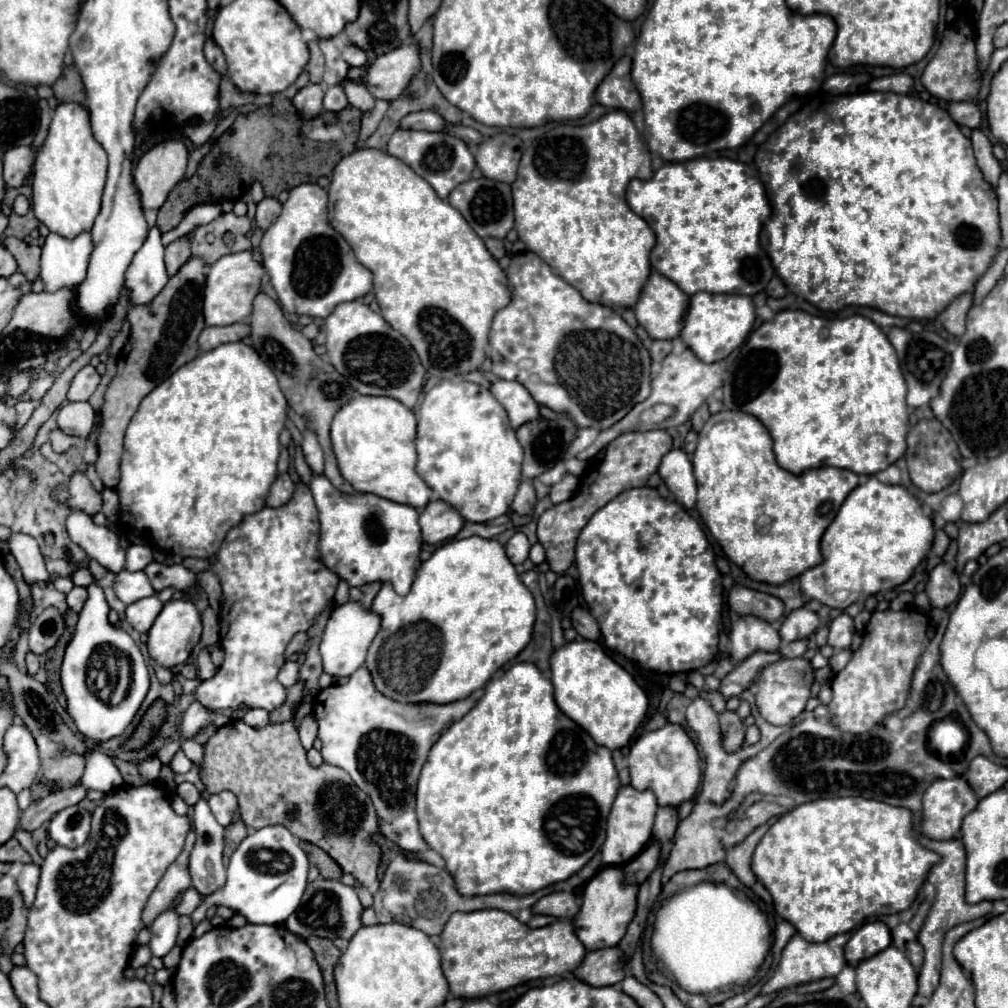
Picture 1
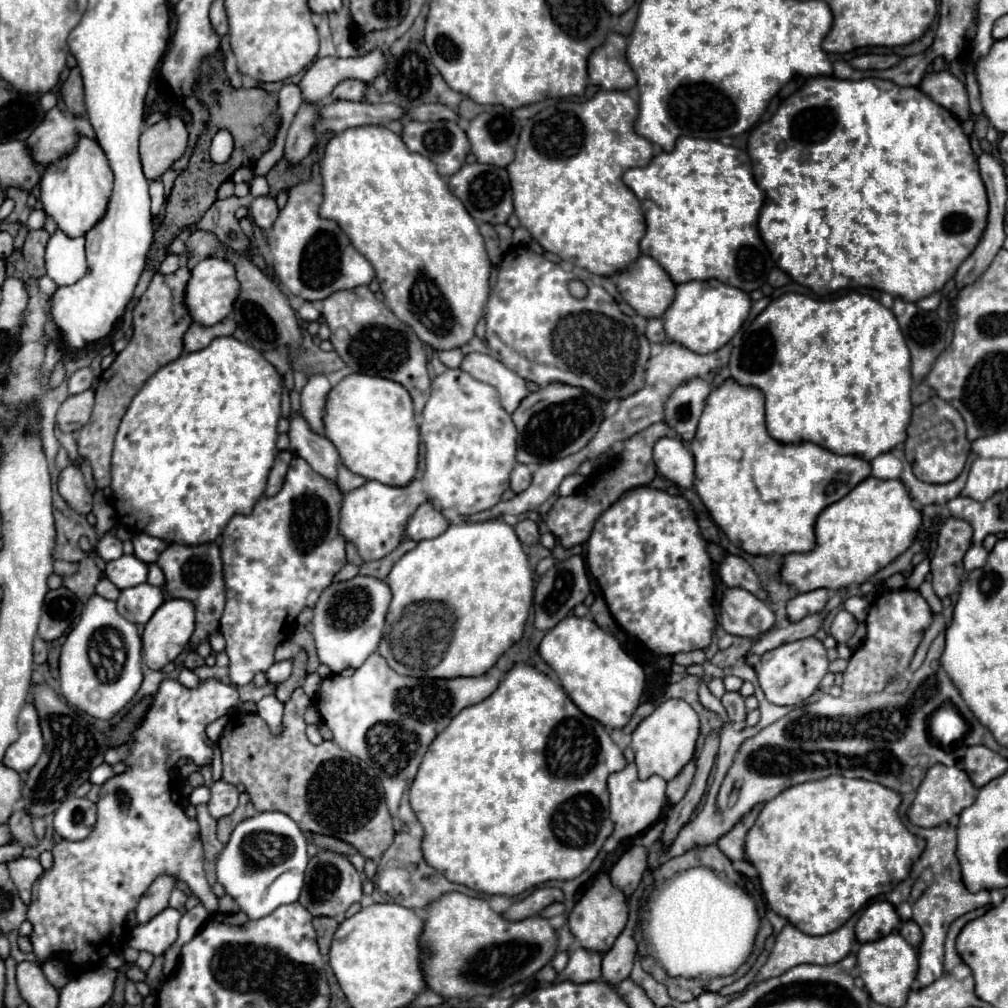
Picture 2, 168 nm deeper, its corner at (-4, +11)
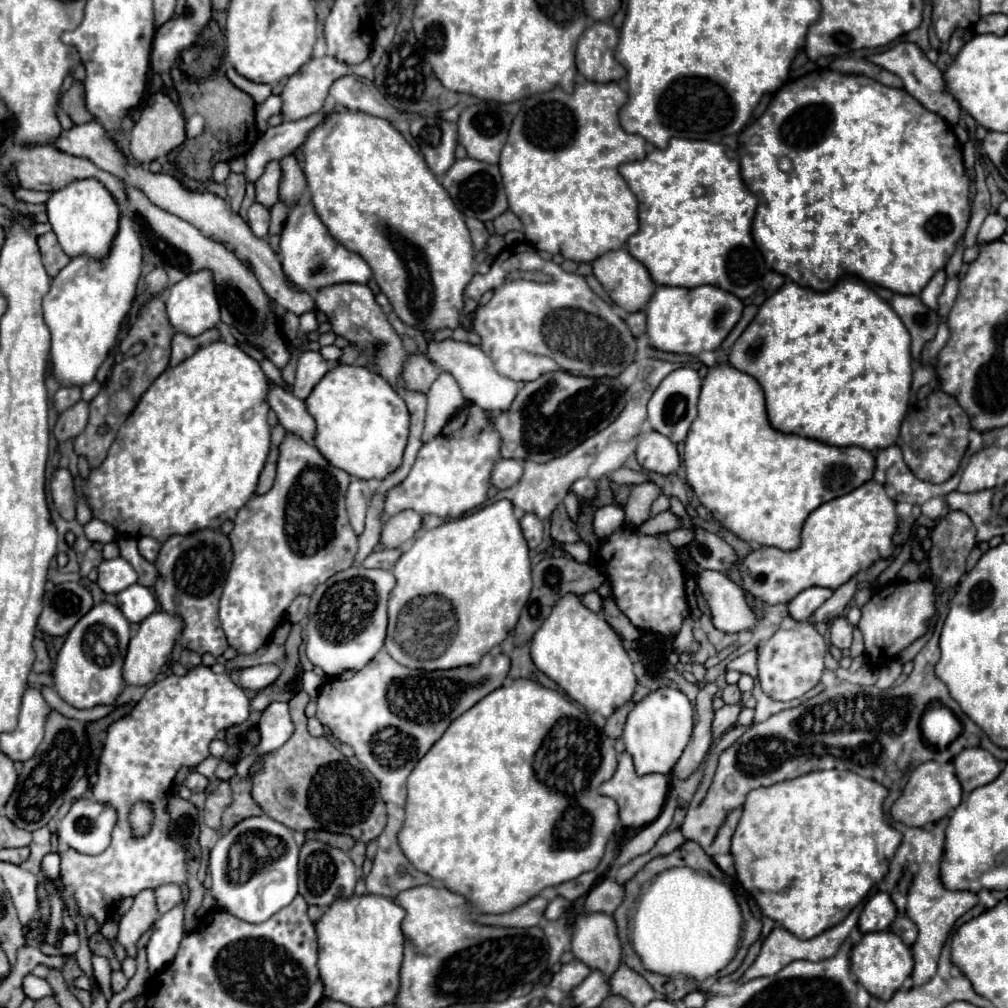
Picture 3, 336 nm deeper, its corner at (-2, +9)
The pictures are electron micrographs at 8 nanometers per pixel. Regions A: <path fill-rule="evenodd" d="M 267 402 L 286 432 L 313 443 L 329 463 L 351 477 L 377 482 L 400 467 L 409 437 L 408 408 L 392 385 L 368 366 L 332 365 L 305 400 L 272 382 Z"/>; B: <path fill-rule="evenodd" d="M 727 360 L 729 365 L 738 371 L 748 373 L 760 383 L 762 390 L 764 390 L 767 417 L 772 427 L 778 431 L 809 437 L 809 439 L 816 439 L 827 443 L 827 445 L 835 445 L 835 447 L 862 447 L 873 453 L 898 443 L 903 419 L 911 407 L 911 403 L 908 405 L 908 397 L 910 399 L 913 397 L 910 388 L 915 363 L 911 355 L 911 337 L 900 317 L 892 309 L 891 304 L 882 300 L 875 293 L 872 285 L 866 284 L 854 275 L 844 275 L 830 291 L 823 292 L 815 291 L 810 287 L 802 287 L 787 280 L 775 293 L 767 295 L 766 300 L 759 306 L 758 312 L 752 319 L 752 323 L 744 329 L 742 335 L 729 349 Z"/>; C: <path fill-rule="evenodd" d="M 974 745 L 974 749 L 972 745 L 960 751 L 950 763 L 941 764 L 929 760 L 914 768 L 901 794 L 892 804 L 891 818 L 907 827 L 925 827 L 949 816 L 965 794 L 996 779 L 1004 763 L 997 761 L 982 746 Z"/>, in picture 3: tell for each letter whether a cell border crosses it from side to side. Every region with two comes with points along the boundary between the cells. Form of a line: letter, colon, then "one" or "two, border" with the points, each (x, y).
A: two, border (304, 400), (305, 408), (315, 423), (313, 442)
B: one
C: two, border (950, 763), (957, 779), (964, 794)

